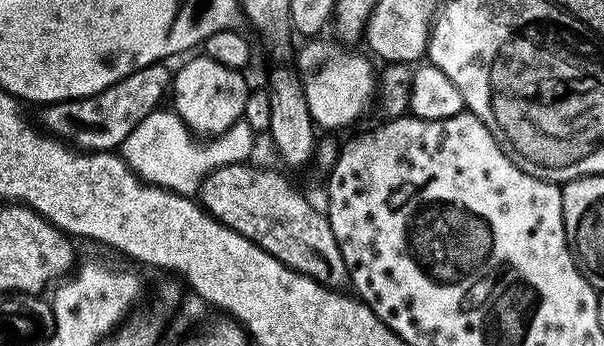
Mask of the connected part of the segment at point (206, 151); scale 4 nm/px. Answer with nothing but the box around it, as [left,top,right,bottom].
[119,110,255,197]

